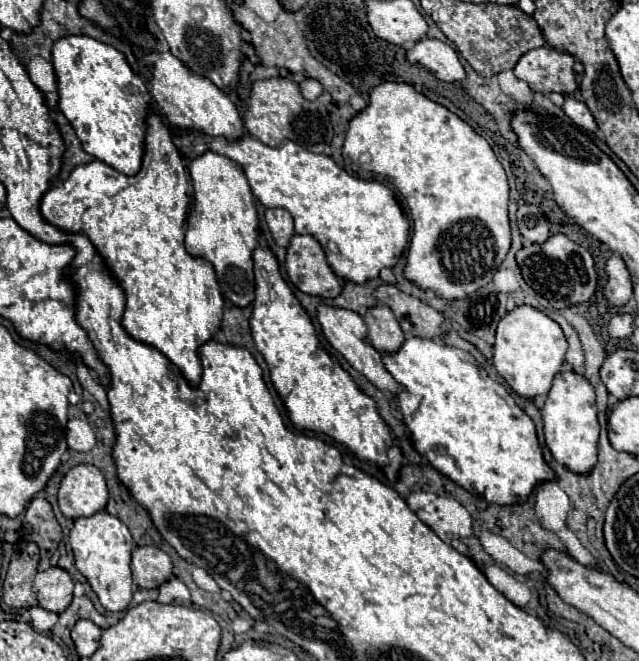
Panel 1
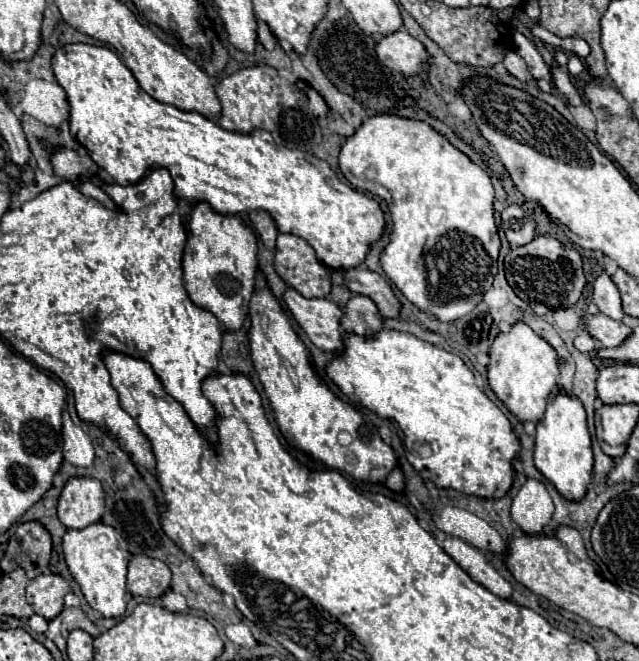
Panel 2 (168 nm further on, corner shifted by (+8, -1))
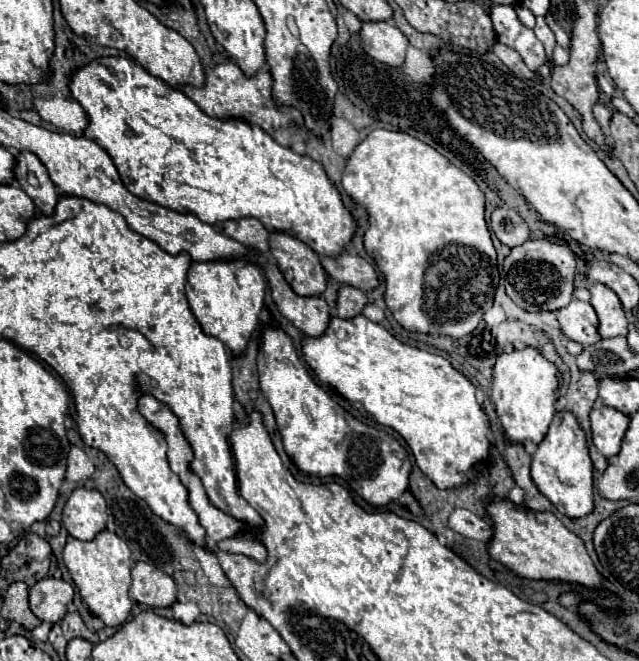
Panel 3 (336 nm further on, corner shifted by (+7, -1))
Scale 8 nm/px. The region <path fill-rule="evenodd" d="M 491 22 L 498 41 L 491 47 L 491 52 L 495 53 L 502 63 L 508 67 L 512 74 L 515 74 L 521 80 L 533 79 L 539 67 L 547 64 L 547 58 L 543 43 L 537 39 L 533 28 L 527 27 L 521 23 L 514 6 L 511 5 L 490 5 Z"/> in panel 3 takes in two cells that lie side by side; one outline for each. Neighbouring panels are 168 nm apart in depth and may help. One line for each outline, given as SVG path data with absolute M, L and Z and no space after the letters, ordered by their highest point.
M492 4L488 11L490 12L491 22L493 22L494 31L498 41L515 49L515 51L521 55L523 62L533 74L536 74L539 67L544 63L547 64L548 59L546 58L543 43L537 39L533 28L527 27L521 23L514 6Z
M496 41L491 47L491 52L495 53L502 63L508 67L512 74L515 74L521 80L533 79L534 74L528 69L523 62L523 58L515 49Z

